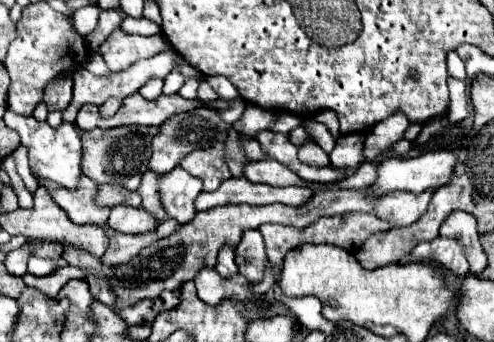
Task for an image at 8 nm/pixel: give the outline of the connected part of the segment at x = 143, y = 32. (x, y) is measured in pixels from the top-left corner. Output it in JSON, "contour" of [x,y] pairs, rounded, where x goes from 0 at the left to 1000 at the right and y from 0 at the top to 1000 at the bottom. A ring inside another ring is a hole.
{"contour":[[[263,47],[251,53],[247,82],[259,99],[283,99],[283,105],[308,105],[308,99],[324,94],[324,76],[312,70],[308,58],[300,58],[300,53],[263,53]]]}

